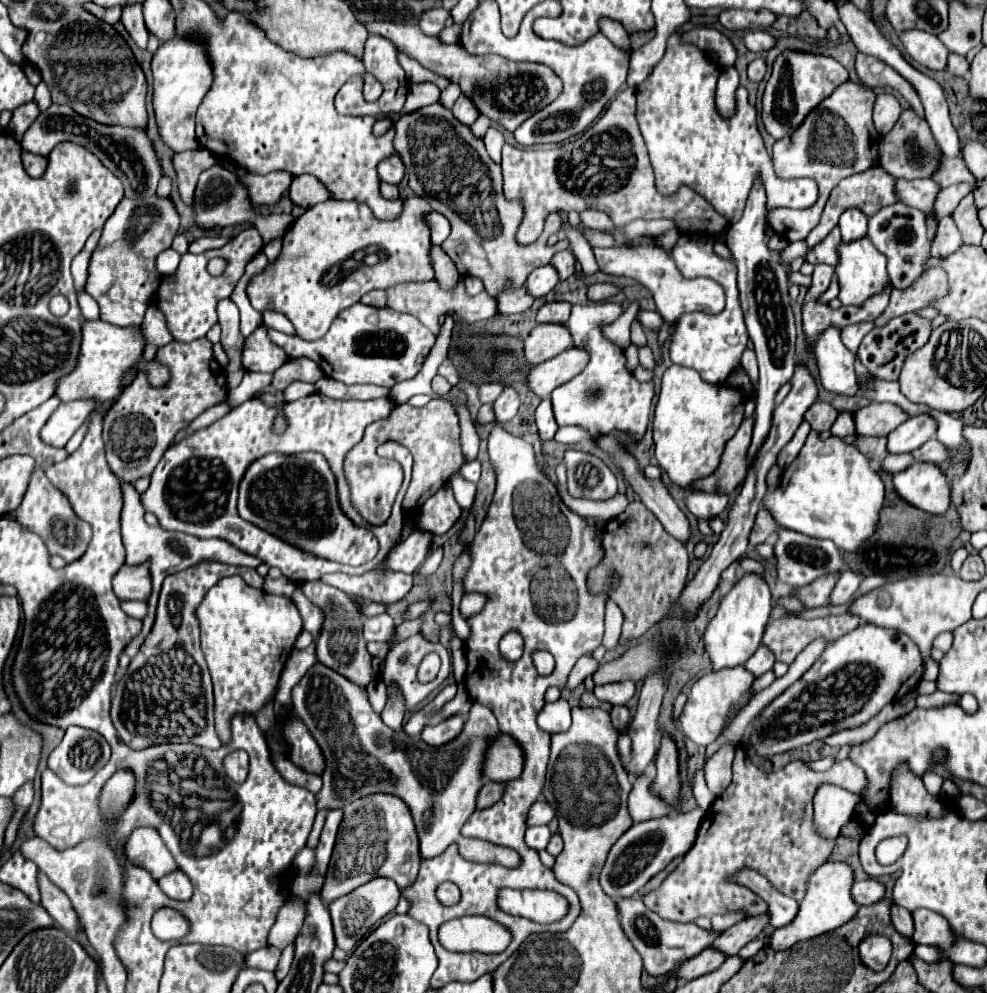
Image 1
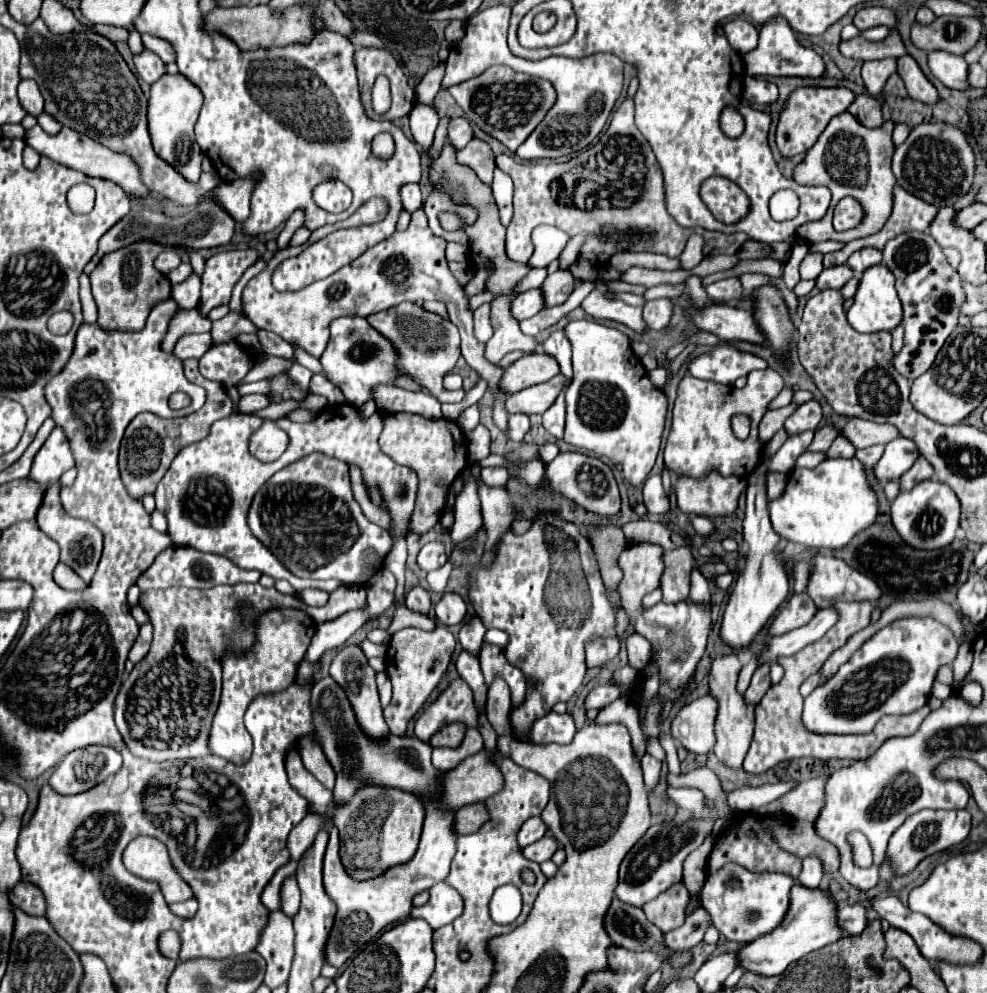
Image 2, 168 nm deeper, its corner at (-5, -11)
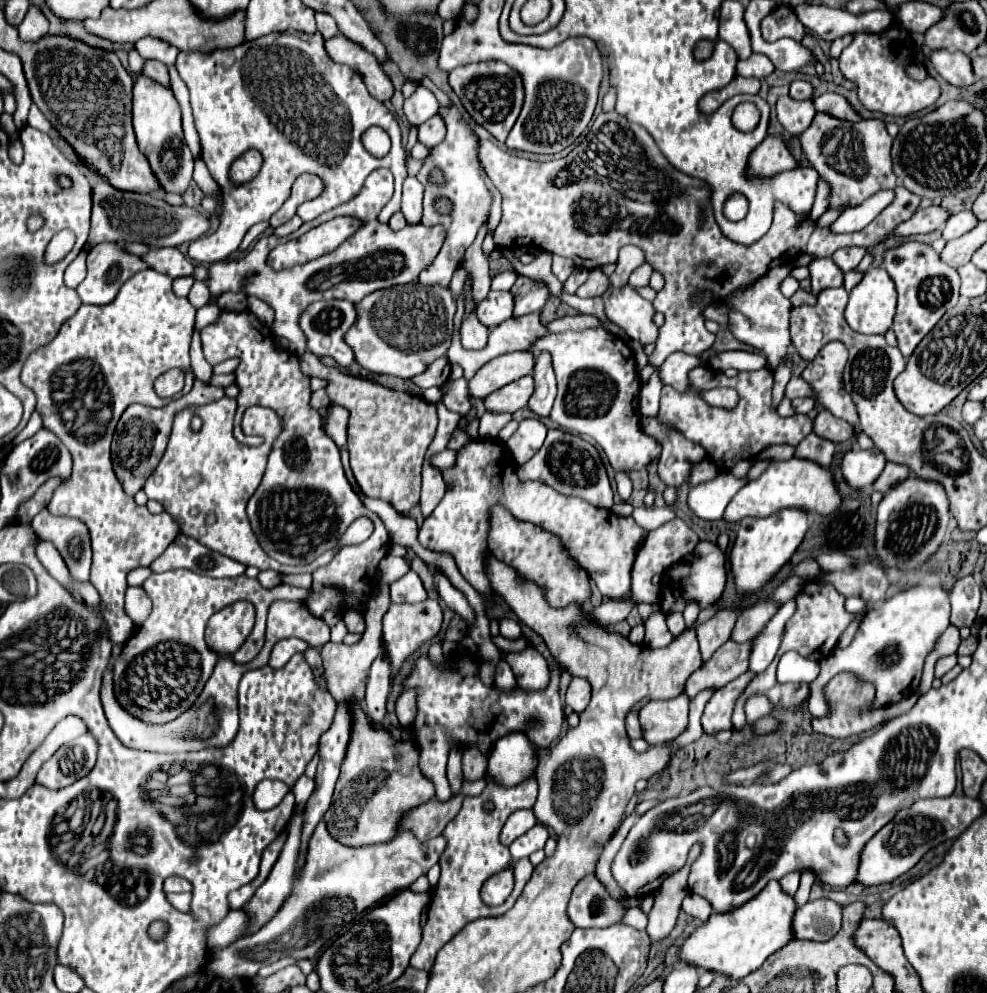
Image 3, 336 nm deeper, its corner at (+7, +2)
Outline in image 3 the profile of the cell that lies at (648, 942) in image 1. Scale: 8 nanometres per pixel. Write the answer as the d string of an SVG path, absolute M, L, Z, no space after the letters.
M588 876L572 892L568 916L578 928L608 928L622 922L628 910L626 900L626 894L614 898L596 876Z

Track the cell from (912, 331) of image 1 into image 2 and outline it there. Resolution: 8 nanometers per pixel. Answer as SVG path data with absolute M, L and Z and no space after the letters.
M910 231L890 239L882 251L882 257L886 267L896 277L896 291L904 307L904 347L892 363L904 377L914 381L928 371L950 331L956 329L966 293L958 271L950 267L940 245L928 233Z

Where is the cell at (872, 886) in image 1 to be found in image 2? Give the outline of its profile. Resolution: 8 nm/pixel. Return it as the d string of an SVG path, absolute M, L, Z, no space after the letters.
M844 905L842 909L838 907L838 913L836 913L836 921L840 923L840 929L854 937L854 935L860 935L868 923L868 917L866 917L866 909L862 905Z

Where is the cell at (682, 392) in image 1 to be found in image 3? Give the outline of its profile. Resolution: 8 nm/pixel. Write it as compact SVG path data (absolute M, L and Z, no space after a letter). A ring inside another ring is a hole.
M708 364L696 366L688 372L688 390L678 392L672 386L662 388L662 400L660 400L660 412L658 420L668 430L674 430L682 434L686 440L700 444L706 448L710 460L720 470L730 470L736 462L746 458L756 458L764 448L772 444L798 444L812 432L812 420L804 414L794 414L790 418L780 418L772 410L772 370L760 368L754 372L740 372L734 378L724 376L718 370L712 370ZM712 388L734 388L740 396L738 406L728 412L722 408L712 408L704 398L702 392Z

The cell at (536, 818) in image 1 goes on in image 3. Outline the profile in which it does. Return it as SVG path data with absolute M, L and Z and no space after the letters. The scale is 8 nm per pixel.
M516 810L514 814L508 816L508 820L502 828L502 834L500 834L500 842L504 842L508 846L512 840L516 840L524 832L528 832L534 824L536 824L536 816L532 814L532 810Z

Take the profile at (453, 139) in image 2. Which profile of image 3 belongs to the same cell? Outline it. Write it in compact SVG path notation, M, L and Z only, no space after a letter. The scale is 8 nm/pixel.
M440 114L432 116L428 122L420 124L420 128L418 128L418 140L422 144L426 144L428 148L438 146L444 138L446 138L446 124Z

